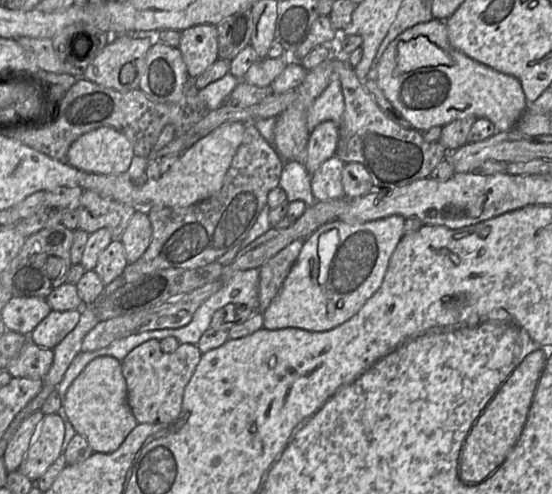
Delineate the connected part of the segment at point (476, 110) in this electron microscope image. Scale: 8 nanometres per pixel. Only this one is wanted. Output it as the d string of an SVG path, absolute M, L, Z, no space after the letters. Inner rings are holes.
M443 20L421 23L398 35L377 63L374 58L369 78L377 82L388 101L418 131L473 116L488 119L498 132L508 132L528 107L520 81L454 49Z

